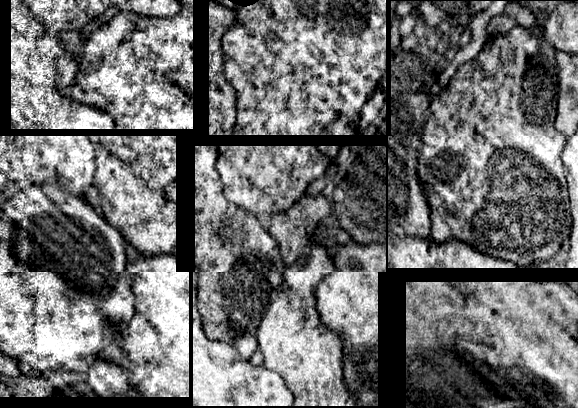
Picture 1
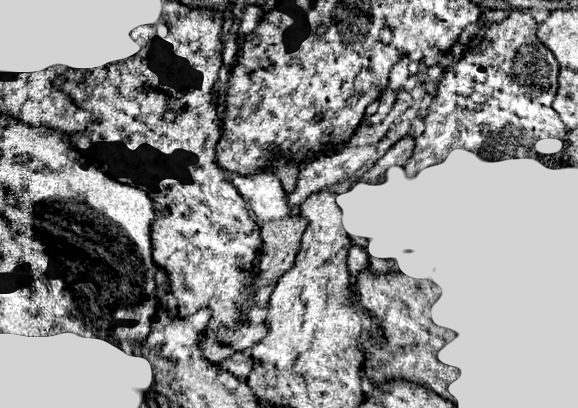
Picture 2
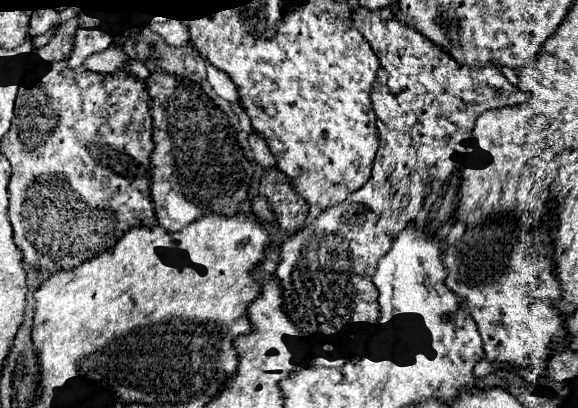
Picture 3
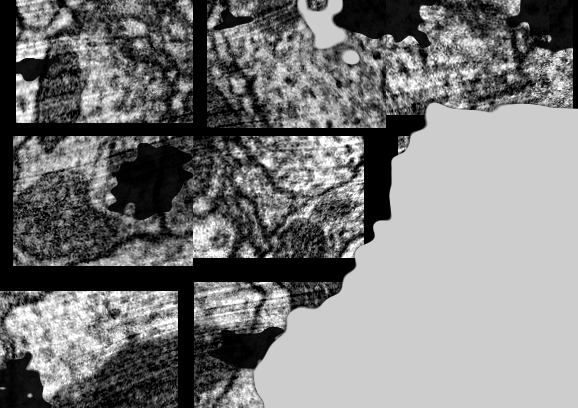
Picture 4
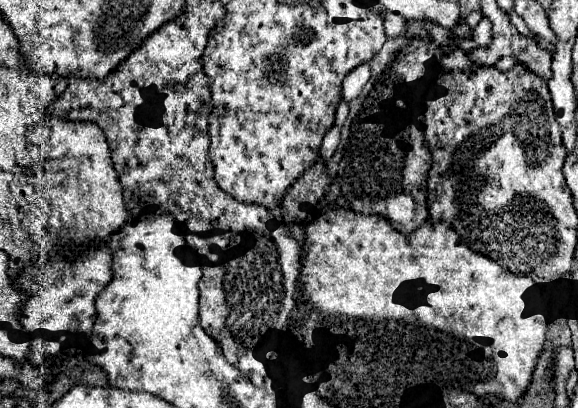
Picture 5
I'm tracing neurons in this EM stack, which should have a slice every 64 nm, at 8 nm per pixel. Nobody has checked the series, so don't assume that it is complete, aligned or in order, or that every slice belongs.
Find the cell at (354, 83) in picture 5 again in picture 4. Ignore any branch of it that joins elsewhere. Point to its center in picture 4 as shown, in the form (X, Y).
(238, 83)

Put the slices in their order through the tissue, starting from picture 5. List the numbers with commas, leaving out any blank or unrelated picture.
5, 3, 4, 1, 2

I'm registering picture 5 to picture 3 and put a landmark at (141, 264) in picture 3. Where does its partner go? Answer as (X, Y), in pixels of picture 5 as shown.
(441, 269)

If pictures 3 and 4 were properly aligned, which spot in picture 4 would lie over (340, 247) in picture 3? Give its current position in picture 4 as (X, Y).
(315, 230)

